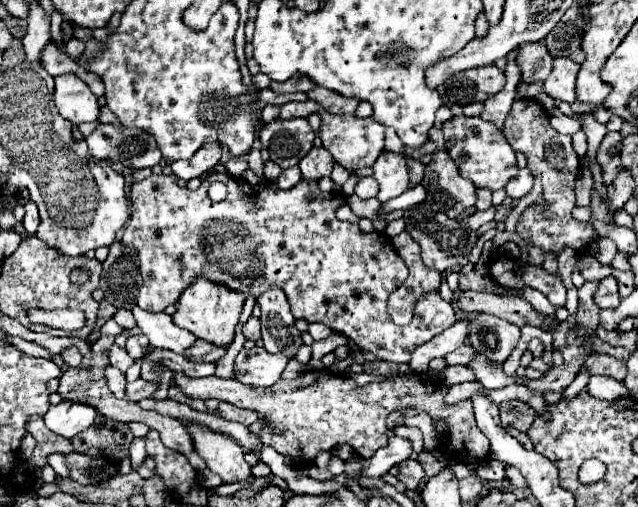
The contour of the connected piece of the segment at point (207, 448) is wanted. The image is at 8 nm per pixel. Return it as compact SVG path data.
M185 422L185 426L191 432L197 454L207 462L209 470L221 476L223 484L247 482L251 478L251 466L243 458L243 448L235 444L233 438L199 424Z

